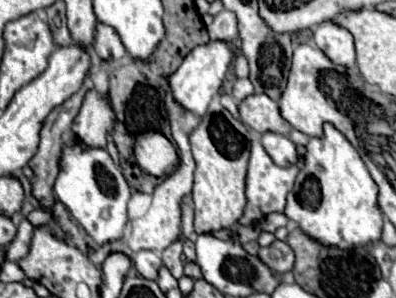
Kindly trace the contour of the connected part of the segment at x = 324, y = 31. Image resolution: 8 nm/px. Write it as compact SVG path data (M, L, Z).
M323 22L315 30L315 42L319 50L333 62L341 64L345 68L355 68L355 46L353 46L353 36L333 24L333 22Z

